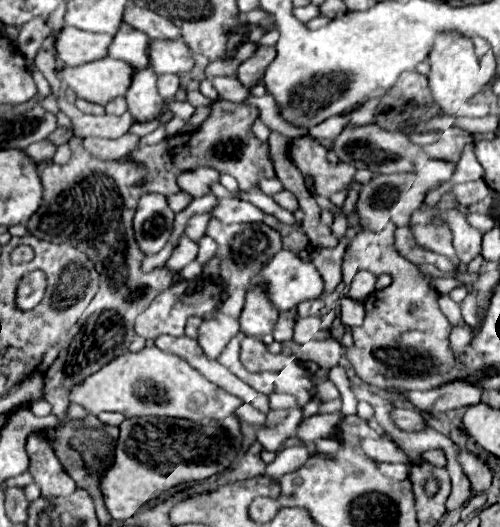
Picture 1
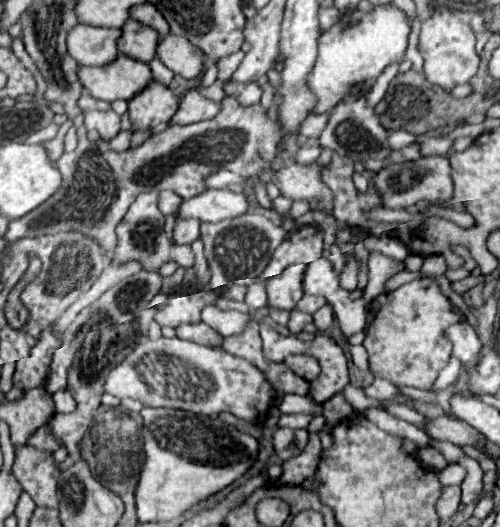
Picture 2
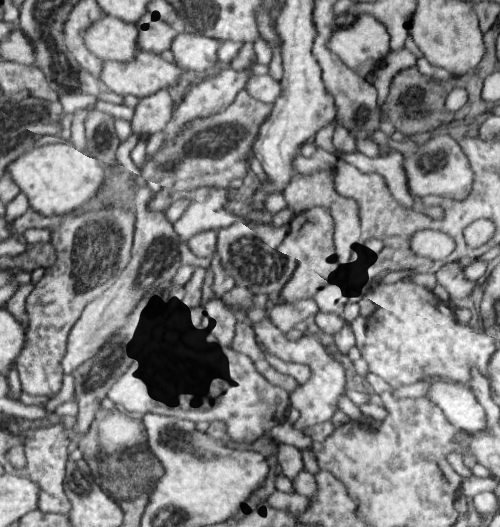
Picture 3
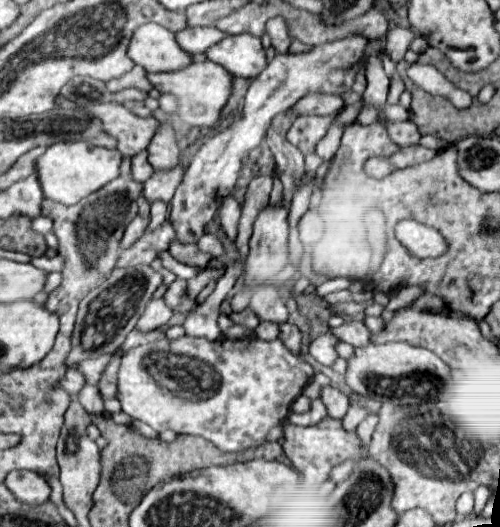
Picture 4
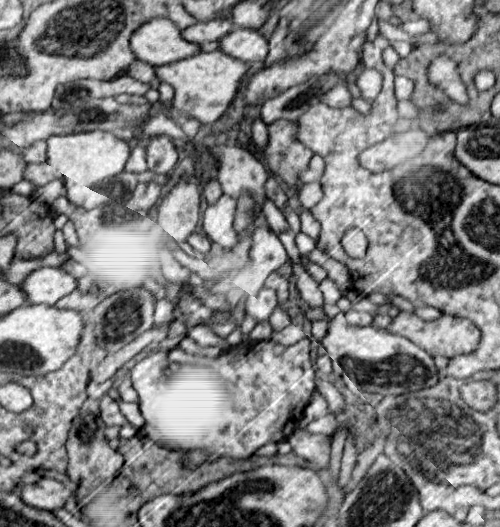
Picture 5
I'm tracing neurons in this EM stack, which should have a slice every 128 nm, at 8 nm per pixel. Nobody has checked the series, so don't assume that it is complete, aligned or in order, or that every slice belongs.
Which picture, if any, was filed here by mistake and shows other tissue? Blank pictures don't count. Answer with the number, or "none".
none

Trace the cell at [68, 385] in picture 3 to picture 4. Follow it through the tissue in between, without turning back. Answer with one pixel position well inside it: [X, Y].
[92, 369]

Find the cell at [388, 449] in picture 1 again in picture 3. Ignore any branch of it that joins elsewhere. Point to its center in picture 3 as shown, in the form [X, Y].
[471, 486]

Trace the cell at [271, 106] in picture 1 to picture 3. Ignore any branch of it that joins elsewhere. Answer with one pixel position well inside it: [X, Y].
[325, 135]

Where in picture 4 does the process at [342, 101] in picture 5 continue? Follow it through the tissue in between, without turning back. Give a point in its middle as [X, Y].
[312, 105]

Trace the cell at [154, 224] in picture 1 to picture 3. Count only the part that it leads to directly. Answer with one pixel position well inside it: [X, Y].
[158, 252]

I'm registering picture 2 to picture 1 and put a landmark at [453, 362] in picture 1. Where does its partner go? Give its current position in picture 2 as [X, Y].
[459, 367]

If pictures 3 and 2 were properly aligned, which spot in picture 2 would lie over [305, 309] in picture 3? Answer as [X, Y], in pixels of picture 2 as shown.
[306, 302]

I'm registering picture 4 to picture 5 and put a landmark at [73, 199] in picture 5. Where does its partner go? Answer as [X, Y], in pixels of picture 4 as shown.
[64, 192]

